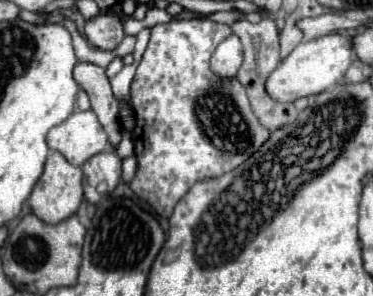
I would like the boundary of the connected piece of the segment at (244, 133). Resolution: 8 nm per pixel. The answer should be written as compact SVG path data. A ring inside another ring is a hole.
M173 18L167 24L157 24L151 28L151 40L147 50L137 64L135 78L131 82L131 104L135 110L135 156L137 156L137 174L131 182L131 190L147 200L155 212L163 218L171 216L177 200L197 182L207 178L223 176L239 164L243 164L257 148L269 138L269 130L263 128L249 106L245 86L233 78L219 78L209 70L211 54L217 44L231 34L227 24L211 20L177 20Z

